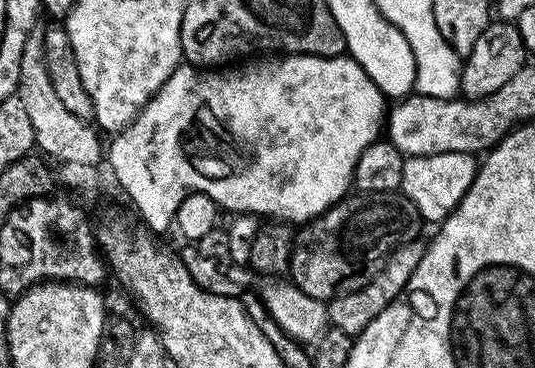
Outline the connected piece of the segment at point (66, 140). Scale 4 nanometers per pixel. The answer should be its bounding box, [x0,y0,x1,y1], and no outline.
[16,28,104,165]

